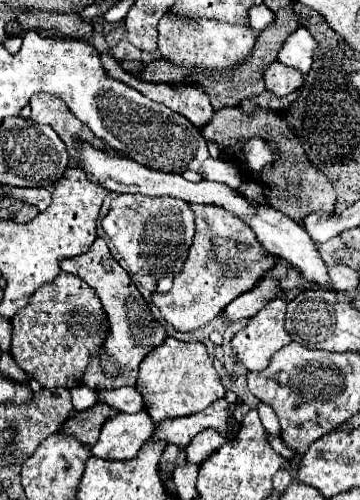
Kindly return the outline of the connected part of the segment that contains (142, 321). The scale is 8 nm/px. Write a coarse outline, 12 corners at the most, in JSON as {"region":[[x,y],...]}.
{"region":[[103,239],[61,261],[97,293],[105,343],[81,383],[135,385],[139,363],[167,339]]}

